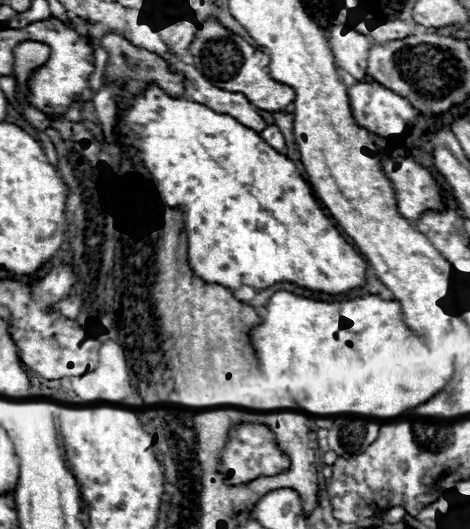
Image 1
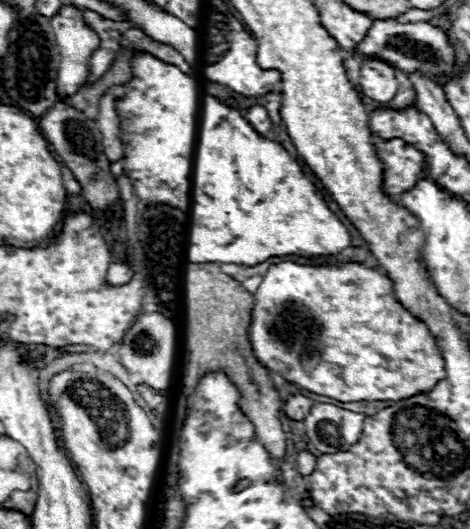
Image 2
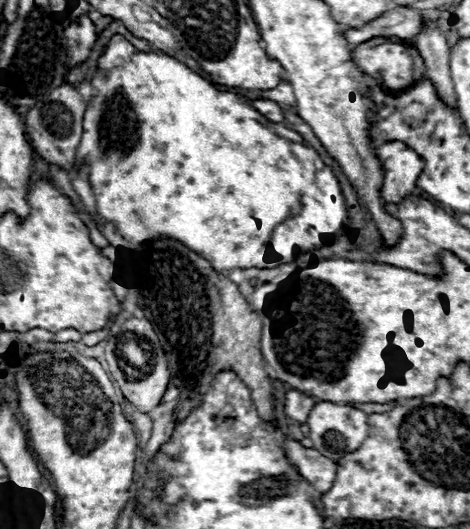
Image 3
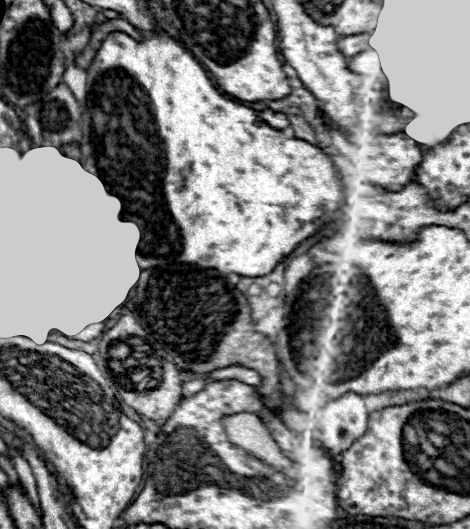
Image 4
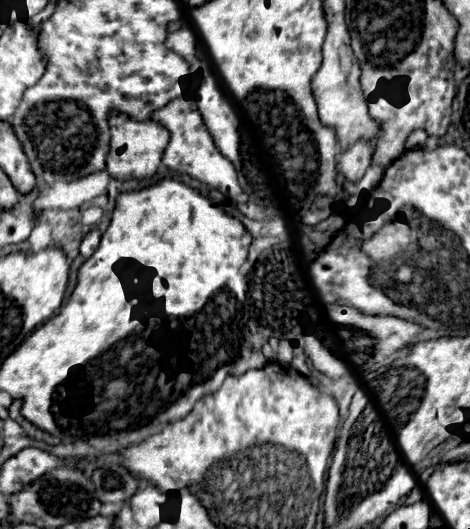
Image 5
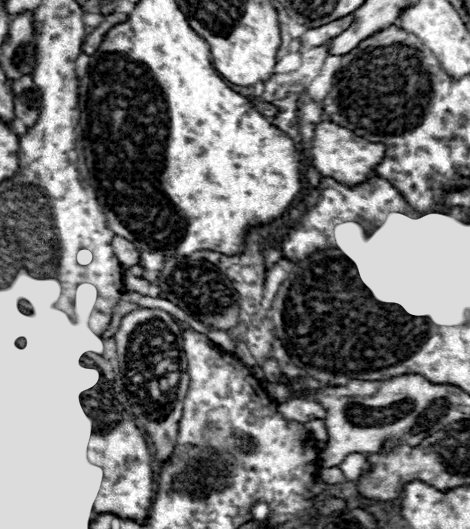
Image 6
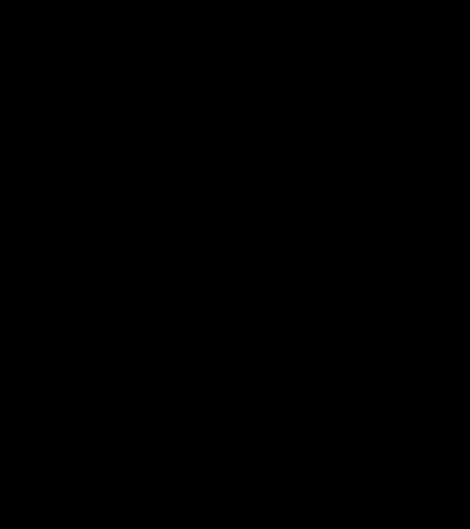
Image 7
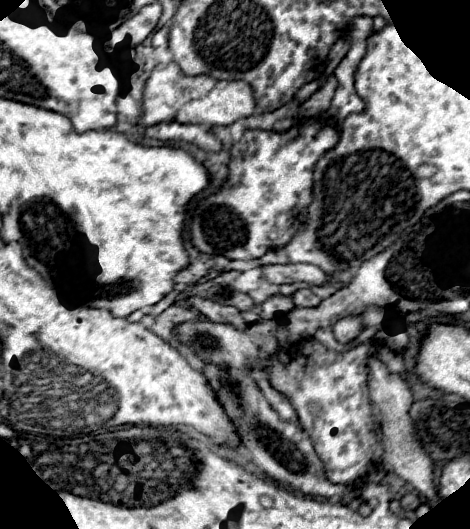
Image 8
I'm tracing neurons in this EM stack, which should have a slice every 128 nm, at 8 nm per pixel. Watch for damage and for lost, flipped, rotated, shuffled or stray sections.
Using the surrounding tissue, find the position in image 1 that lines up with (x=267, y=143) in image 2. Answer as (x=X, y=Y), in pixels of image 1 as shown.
(x=279, y=146)

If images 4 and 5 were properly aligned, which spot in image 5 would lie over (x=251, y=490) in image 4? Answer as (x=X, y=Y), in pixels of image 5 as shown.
(x=452, y=231)

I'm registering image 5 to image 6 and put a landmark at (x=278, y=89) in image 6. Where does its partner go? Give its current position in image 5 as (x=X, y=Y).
(x=65, y=242)

